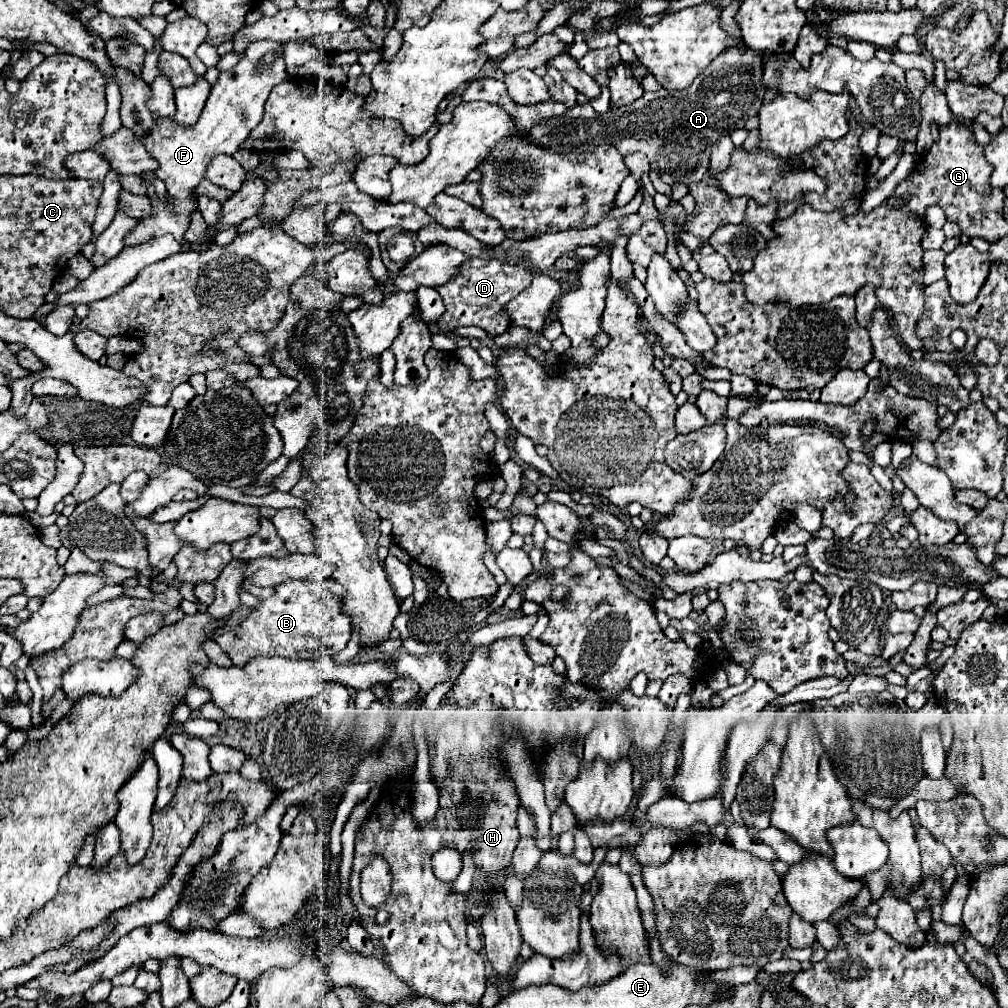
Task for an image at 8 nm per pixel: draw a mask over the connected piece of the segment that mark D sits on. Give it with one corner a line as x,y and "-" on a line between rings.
471,258
455,278
443,286
437,288
437,292
443,298
445,312
441,314
435,324
439,326
441,332
453,332
459,326
479,326
483,328
489,336
501,336
511,328
511,318
507,318
507,310
503,306
515,298
521,290
525,290
533,280
533,274
529,270
523,270
519,266
503,264
493,258

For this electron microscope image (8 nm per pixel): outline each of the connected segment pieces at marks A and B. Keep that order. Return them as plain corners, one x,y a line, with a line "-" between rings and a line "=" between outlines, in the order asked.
745,44
733,46
731,50
725,50
695,78
695,82
687,90
667,90
661,88
659,92
645,92
639,100
635,100
629,106
623,108
613,108
607,110
605,114
597,114
595,110
587,106
575,106
569,108
567,114
559,118
549,118
547,122
535,124
531,130
525,132
523,138
535,142
539,148
555,152
555,154
569,154
569,152
587,152
595,150
595,146
607,144
615,146
623,156
631,152
643,152
649,158
651,170
655,170
659,176
663,176
663,182
667,184
691,184
691,182
701,182
709,168
709,156
711,156
711,146
723,136
731,134
737,128
743,128
745,122
755,116
763,104
763,94
765,90
761,88
761,52
749,50
=
287,580
275,586
271,598
259,600
259,606
249,610
237,626
225,626
217,634
217,644
229,654
235,666
245,666
255,656
285,656
293,660
321,658
325,654
337,654
347,646
351,638
351,616
341,610
341,598
313,580

